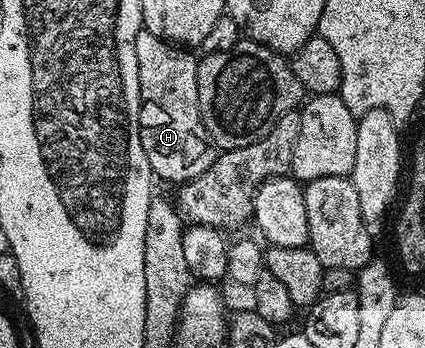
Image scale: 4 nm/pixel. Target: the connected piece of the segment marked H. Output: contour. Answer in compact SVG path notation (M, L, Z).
M142 29L135 36L135 67L141 84L141 108L138 132L143 145L143 155L149 160L156 179L182 184L192 182L214 164L216 147L207 137L207 129L199 111L197 96L197 68L194 53L153 36Z

